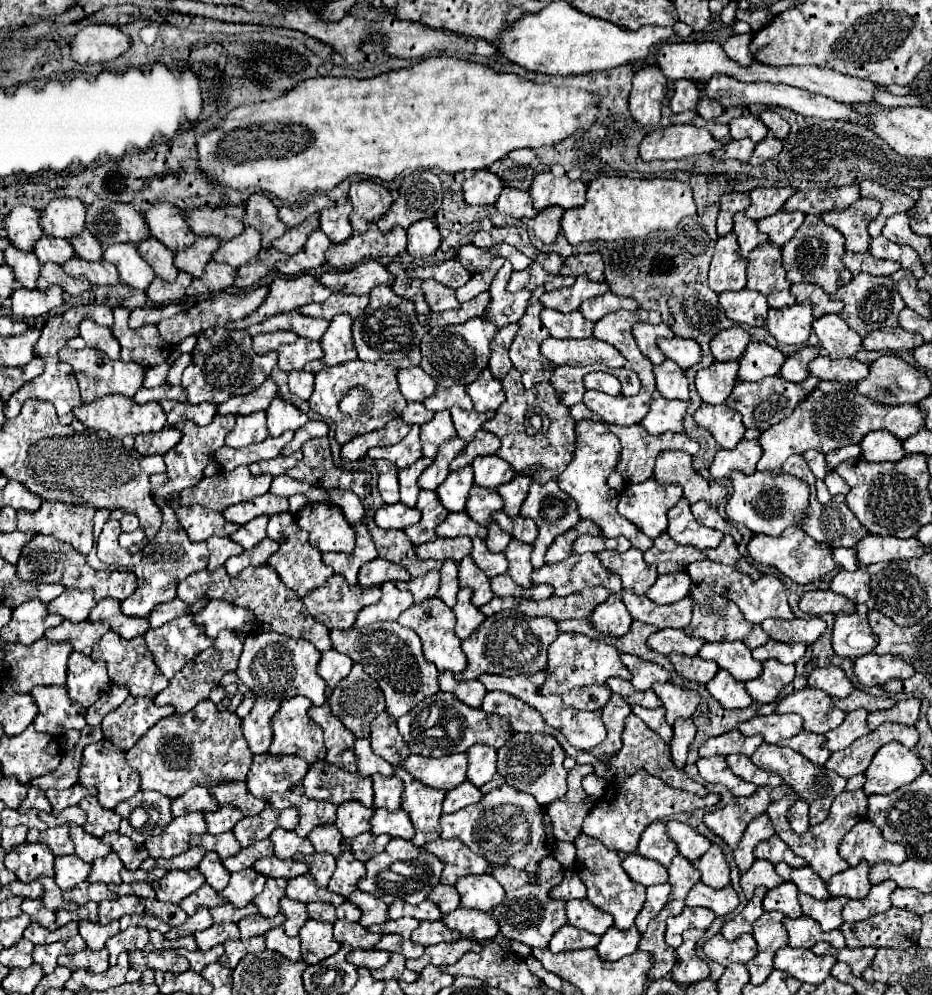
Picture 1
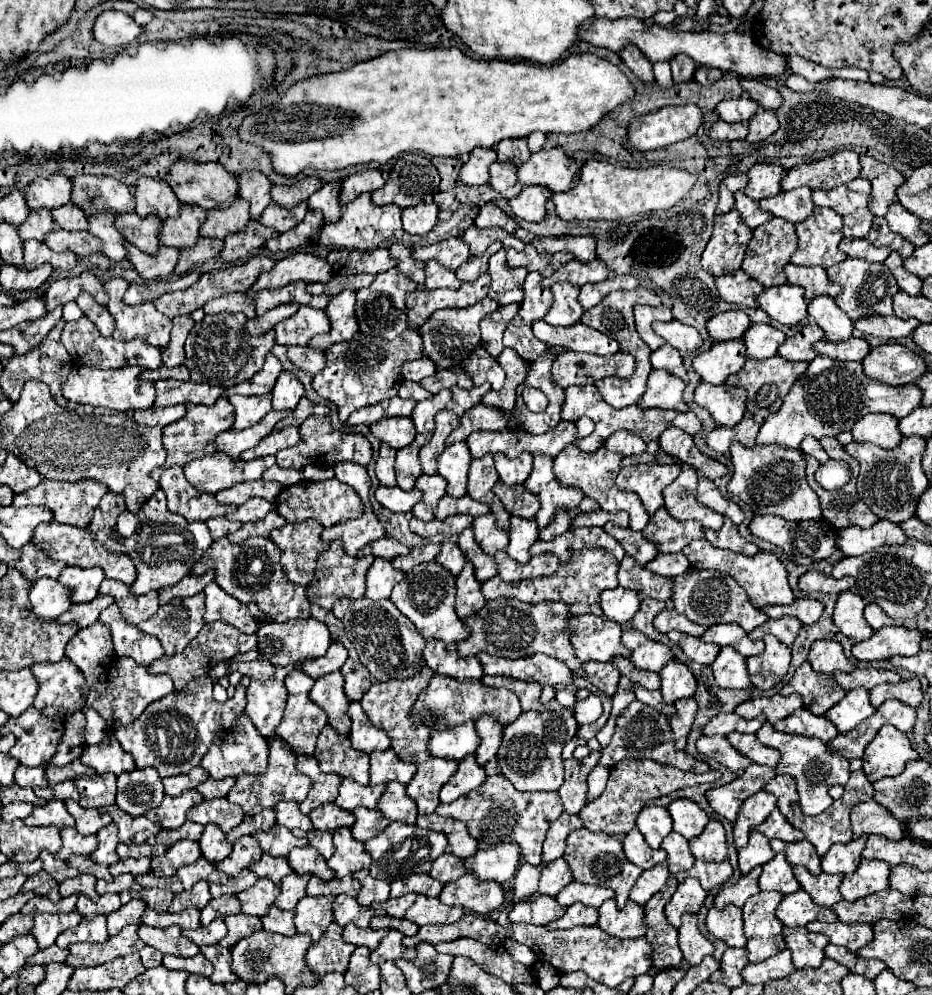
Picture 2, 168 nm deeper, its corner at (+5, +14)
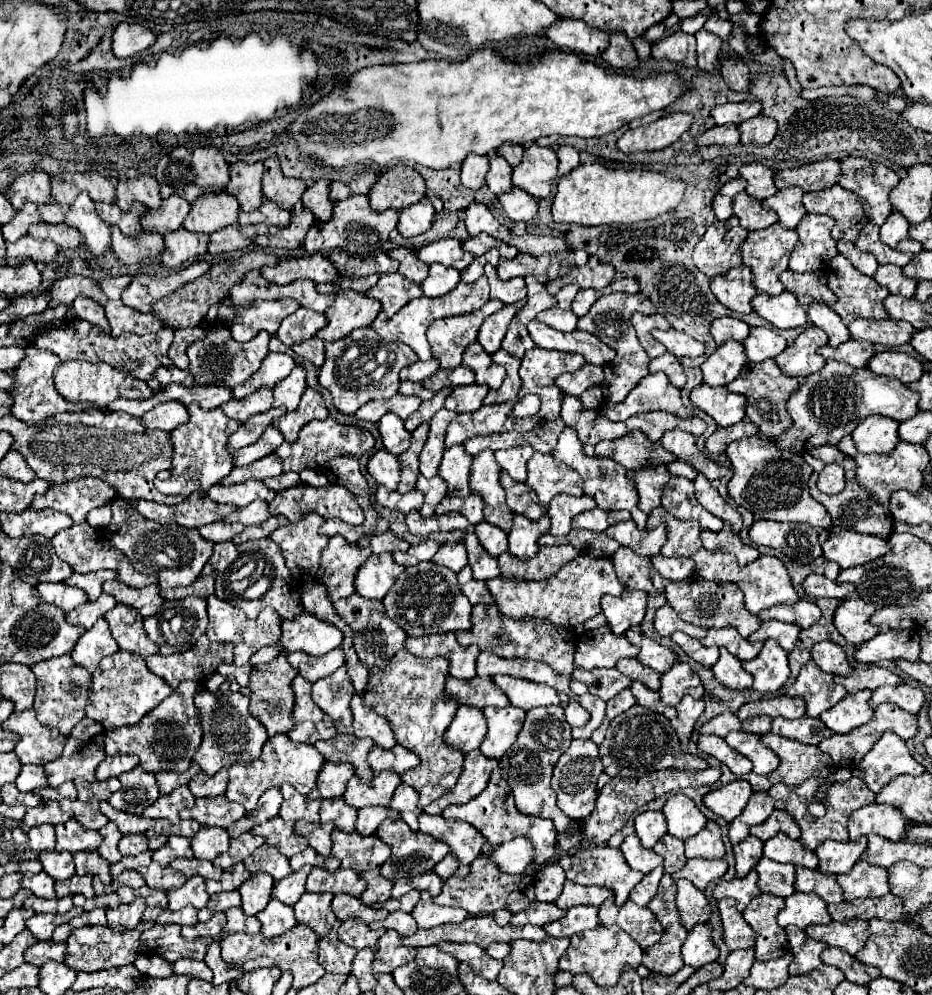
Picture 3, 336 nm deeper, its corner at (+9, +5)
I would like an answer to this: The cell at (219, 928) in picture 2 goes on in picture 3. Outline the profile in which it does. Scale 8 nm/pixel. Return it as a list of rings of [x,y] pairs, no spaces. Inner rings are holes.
[[[215,913],[205,923],[197,923],[193,927],[183,927],[181,933],[187,939],[195,939],[195,937],[213,937],[213,939],[219,939],[219,935],[223,931],[223,925],[225,925],[225,913]]]

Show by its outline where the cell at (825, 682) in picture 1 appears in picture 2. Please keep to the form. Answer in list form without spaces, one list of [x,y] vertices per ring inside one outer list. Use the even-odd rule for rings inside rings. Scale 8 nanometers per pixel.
[[[833,640],[815,642],[811,646],[807,662],[819,674],[833,674],[833,672],[851,672],[851,670],[855,670],[855,666],[845,658],[841,644],[833,642]]]

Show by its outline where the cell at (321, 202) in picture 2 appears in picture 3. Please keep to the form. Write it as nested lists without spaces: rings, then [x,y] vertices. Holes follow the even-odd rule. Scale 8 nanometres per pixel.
[[[325,179],[313,181],[313,183],[307,187],[307,191],[303,193],[301,201],[303,201],[303,207],[311,209],[313,215],[315,215],[319,221],[329,221],[329,219],[331,219],[333,203],[331,203],[331,199],[329,199],[329,181],[325,181]]]

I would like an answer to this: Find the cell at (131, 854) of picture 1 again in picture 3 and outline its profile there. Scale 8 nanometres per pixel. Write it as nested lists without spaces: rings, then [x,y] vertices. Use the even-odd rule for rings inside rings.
[[[101,801],[101,811],[103,815],[107,815],[109,821],[113,821],[119,827],[123,835],[125,833],[145,833],[147,827],[151,825],[151,819],[145,819],[141,815],[131,815],[125,811],[117,811],[107,801]]]

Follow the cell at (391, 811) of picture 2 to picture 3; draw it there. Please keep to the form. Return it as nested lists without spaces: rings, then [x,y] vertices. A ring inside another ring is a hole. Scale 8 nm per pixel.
[[[401,783],[397,789],[395,789],[395,795],[391,799],[391,809],[397,809],[401,813],[401,819],[413,829],[413,831],[419,831],[419,823],[417,823],[417,817],[421,815],[421,809],[417,805],[419,801],[419,793],[411,787],[411,785],[405,785]]]

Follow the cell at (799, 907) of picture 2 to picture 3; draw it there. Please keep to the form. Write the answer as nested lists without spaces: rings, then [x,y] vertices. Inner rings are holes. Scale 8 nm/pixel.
[[[795,891],[785,899],[785,909],[777,915],[777,923],[781,927],[797,925],[799,929],[805,929],[811,923],[831,923],[831,915],[827,911],[827,903],[819,895]]]

